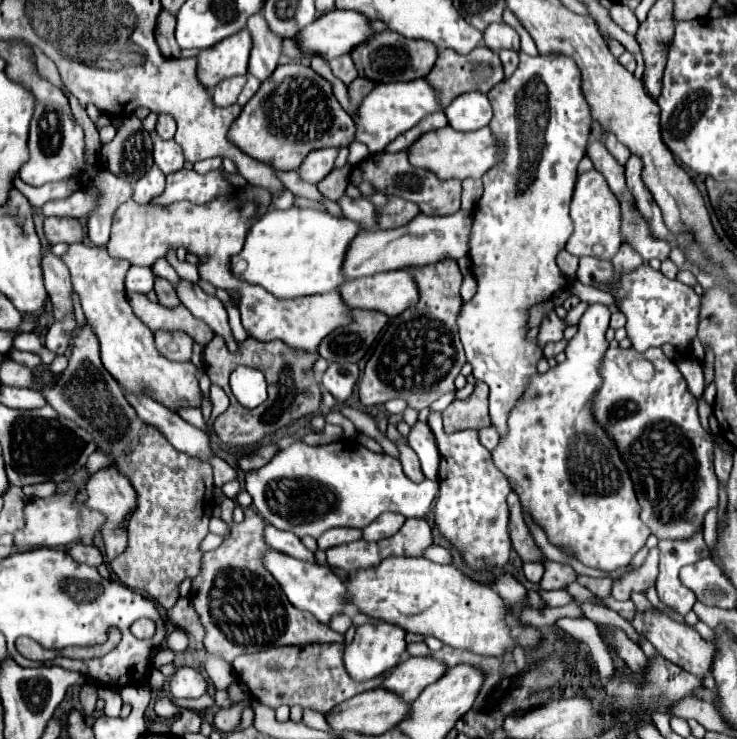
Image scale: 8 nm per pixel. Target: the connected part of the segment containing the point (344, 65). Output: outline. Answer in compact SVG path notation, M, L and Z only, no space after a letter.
M350 55L336 57L336 59L332 59L328 65L330 65L332 73L334 73L334 75L344 83L344 85L348 85L348 81L352 81L352 79L356 79L356 77L358 77L356 67L354 67L354 63L352 63Z

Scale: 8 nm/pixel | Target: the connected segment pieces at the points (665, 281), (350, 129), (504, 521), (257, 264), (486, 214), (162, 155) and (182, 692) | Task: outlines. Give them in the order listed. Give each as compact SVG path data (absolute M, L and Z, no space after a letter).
M580 257L576 279L584 285L594 285L594 283L602 287L614 285L616 305L628 319L626 331L636 351L644 353L646 347L662 347L664 343L672 343L676 351L682 353L688 351L690 341L696 337L700 295L696 295L692 287L676 279L664 277L648 263L632 269L630 273L618 273L610 261L600 261L596 257Z
M288 63L288 65L278 65L276 71L268 77L268 81L260 85L256 95L248 101L248 105L244 105L240 117L230 127L228 139L242 153L260 163L266 163L278 171L296 171L310 151L322 147L336 147L336 149L348 147L354 141L354 131L356 131L354 119L336 101L332 85L302 63Z
M440 411L430 413L428 425L436 437L436 445L442 457L438 471L440 495L434 507L436 525L474 571L494 575L508 563L512 549L506 505L506 495L512 491L510 483L506 475L494 465L490 451L482 447L478 431L466 429L454 435L446 435Z
M268 209L250 227L244 249L230 259L230 271L236 279L260 285L280 299L328 293L346 281L342 263L346 249L358 231L358 223L314 209Z
M520 53L520 65L514 75L508 81L492 87L488 97L494 109L490 131L496 139L502 159L482 177L484 195L478 201L474 213L474 229L468 251L474 277L478 281L478 293L462 305L458 313L458 329L466 359L474 367L474 377L490 387L492 425L496 425L498 433L504 435L508 413L520 399L520 393L524 393L524 385L528 385L528 377L536 373L536 363L542 357L536 341L526 341L526 309L544 299L550 299L566 285L566 279L556 265L556 255L560 249L564 249L572 233L568 205L578 175L576 167L586 155L592 115L580 89L578 67L568 57L530 57Z
M156 139L154 141L154 163L162 169L164 175L172 173L172 171L180 171L184 167L184 153L182 147L170 139Z
M178 667L178 671L168 679L172 697L198 699L210 691L210 683L192 667Z

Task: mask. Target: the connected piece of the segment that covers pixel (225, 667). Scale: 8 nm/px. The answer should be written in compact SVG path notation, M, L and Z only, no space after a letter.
M208 655L204 669L206 669L206 673L208 673L208 677L212 679L212 683L214 683L216 689L226 689L226 687L234 681L232 667L230 667L226 661L222 661L220 657Z

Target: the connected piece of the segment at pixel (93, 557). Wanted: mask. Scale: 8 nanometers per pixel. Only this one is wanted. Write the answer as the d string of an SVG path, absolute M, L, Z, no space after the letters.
M76 543L68 549L68 553L78 561L78 563L86 563L86 565L92 565L92 567L98 567L102 563L102 555L100 555L100 549L98 547L88 547L88 545L82 545L82 543Z

